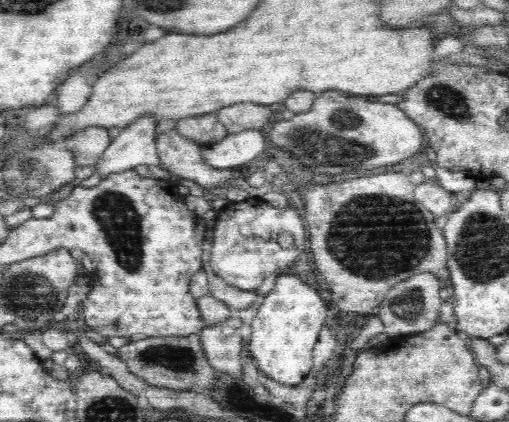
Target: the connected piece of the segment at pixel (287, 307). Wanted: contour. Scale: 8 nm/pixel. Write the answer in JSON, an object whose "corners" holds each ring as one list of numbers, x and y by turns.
{"corners":[[283,274,276,279,273,290,260,301,261,306,252,320,248,350,255,359,255,367,264,376,283,384,296,385,305,380,313,366,311,353,325,325,327,308,317,290,305,284,299,276]]}

